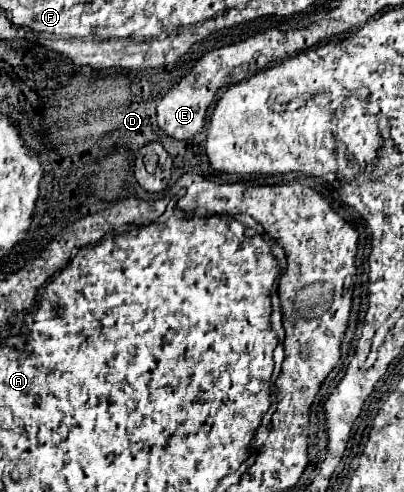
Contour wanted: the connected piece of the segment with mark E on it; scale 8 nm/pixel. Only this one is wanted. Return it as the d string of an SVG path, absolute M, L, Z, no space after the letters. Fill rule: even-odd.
M219 79L219 83L207 85L217 87L215 91L193 91L183 95L165 95L161 103L157 105L157 123L159 127L173 139L189 141L191 137L199 135L205 127L207 109L213 103L213 95L217 95L219 89L225 89L231 85L233 79Z

